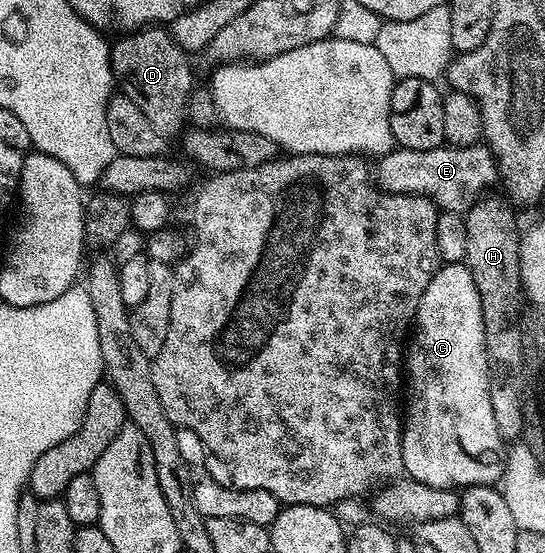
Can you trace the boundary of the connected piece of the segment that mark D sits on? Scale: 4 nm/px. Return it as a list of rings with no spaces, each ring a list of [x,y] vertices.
[[[160,25],[129,30],[117,43],[111,44],[110,50],[113,76],[124,82],[122,94],[146,113],[150,125],[154,125],[160,135],[179,136],[186,127],[188,99],[194,90],[189,52]]]

